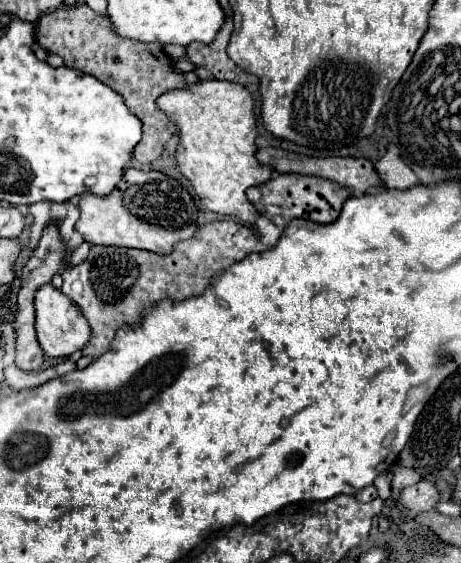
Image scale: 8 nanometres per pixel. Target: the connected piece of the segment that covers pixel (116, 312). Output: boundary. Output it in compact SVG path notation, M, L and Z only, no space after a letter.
M227 221L203 225L197 229L195 237L177 243L175 251L167 257L139 249L93 245L81 265L63 271L61 287L61 293L81 309L91 325L91 339L83 347L83 355L101 357L109 349L115 331L121 325L137 323L145 307L151 307L165 297L185 299L201 295L215 273L245 259L249 253L261 253L265 249L267 247L257 235L239 221L233 221L233 229L229 229Z

